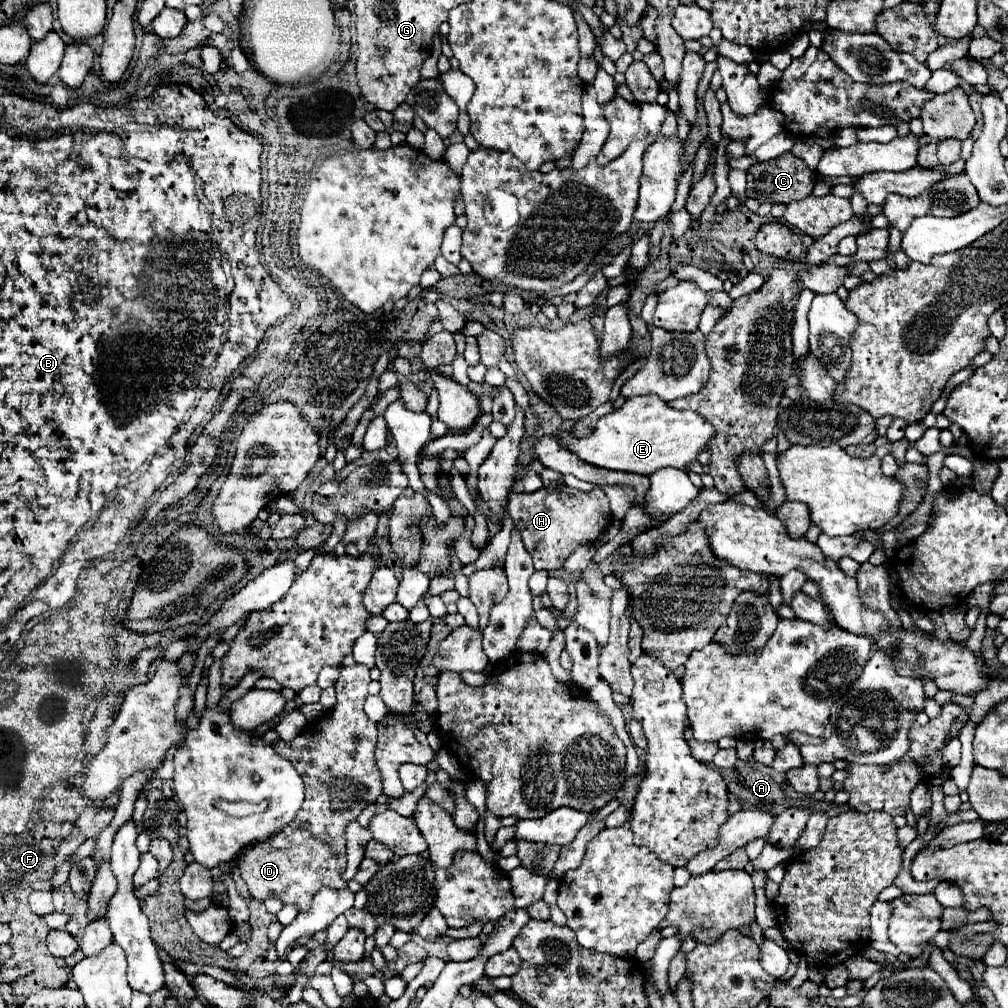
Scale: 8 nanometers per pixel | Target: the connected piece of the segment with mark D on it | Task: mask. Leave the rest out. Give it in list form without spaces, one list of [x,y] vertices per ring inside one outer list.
[[[343,666],[335,684],[337,704],[325,714],[327,718],[315,720],[291,742],[275,742],[275,752],[291,760],[299,772],[305,784],[305,800],[297,818],[281,834],[275,834],[269,842],[247,846],[237,858],[237,868],[257,900],[265,900],[275,892],[283,904],[295,904],[305,910],[321,886],[347,886],[341,880],[347,864],[345,828],[381,794],[381,774],[373,758],[377,726],[363,712],[369,682],[367,666]]]

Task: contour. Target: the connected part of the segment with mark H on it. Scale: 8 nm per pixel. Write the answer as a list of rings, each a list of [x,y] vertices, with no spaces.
[[[559,484],[555,490],[541,488],[531,494],[509,494],[509,514],[513,522],[521,528],[523,544],[533,558],[535,570],[561,570],[565,560],[575,552],[581,544],[595,544],[611,524],[609,498],[603,488],[593,488],[589,492],[581,492],[577,488],[569,488]]]

